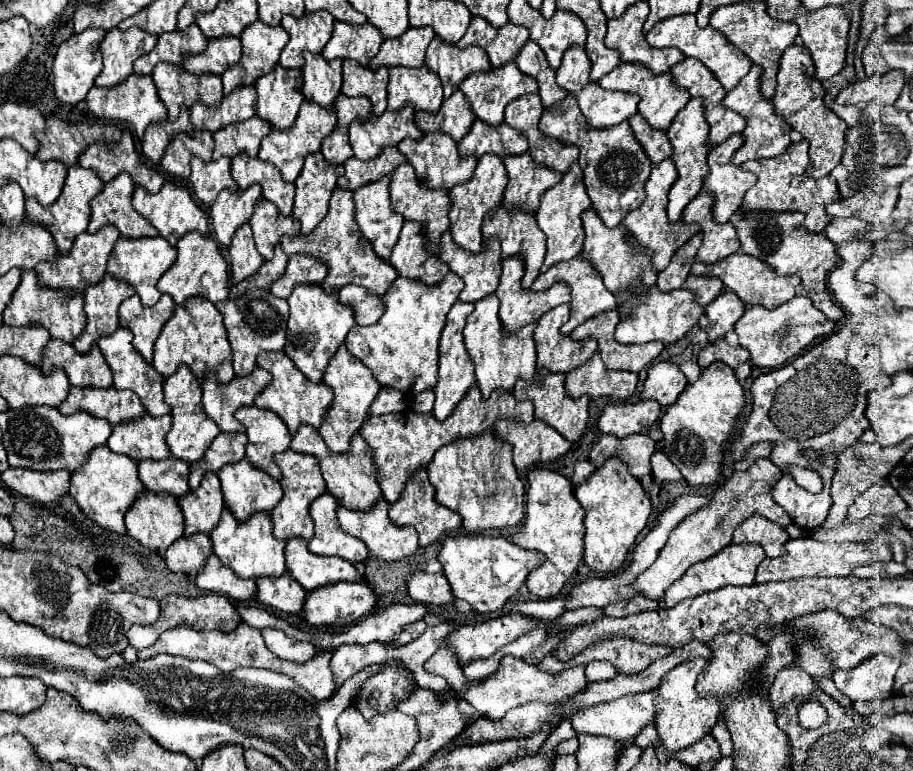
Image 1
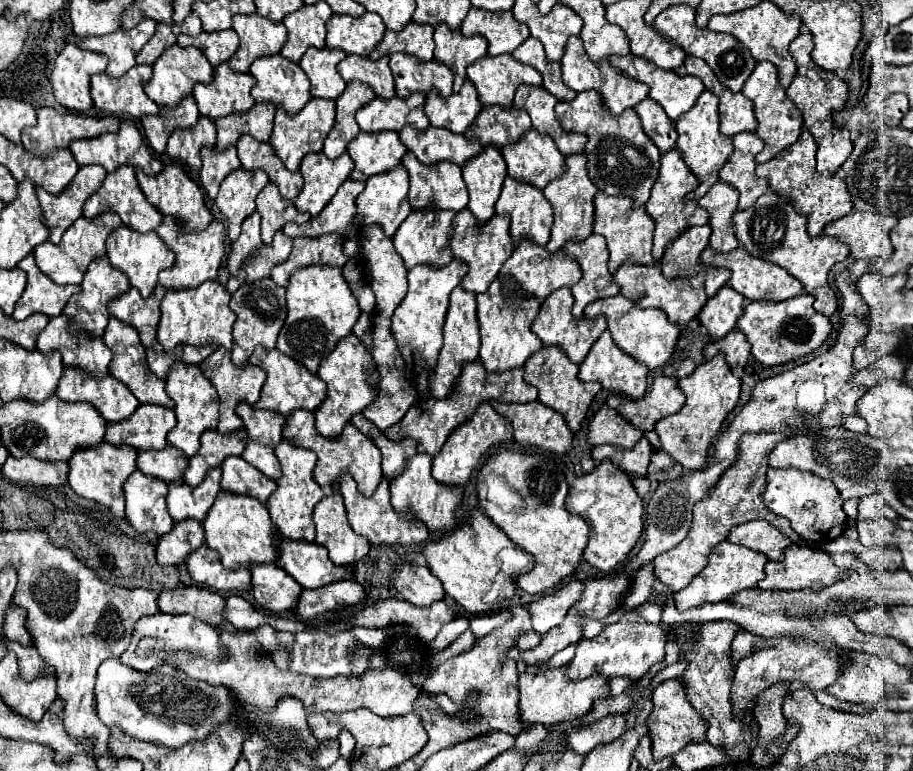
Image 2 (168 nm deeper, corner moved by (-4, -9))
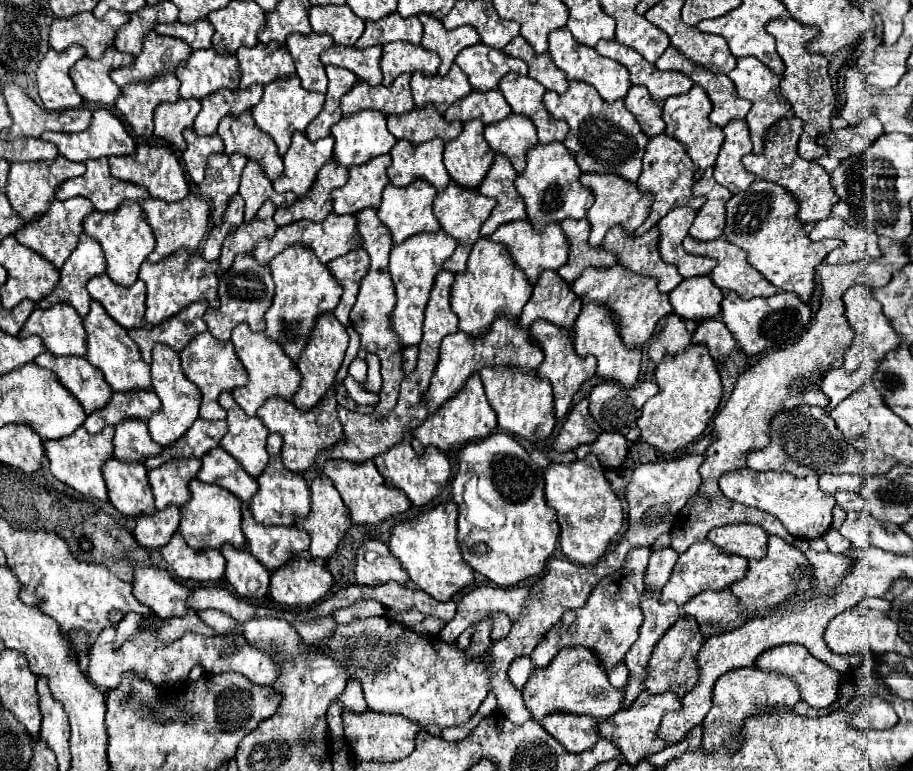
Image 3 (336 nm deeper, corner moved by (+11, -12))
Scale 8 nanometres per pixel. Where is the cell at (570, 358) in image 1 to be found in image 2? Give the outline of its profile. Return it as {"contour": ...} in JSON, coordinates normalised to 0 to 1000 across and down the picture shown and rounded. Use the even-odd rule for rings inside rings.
{"contour":[[[610,375],[604,380],[604,385],[599,385],[599,390],[593,396],[590,401],[590,409],[586,414],[586,419],[582,422],[584,432],[590,435],[595,450],[604,450],[604,447],[610,447],[614,450],[621,463],[628,468],[628,471],[639,471],[639,466],[643,463],[643,458],[647,455],[650,445],[658,437],[658,432],[665,427],[665,419],[660,411],[647,416],[647,414],[636,414],[636,416],[628,416],[628,409],[625,409],[625,398],[628,398],[628,385],[625,385],[625,377],[623,375]]]}

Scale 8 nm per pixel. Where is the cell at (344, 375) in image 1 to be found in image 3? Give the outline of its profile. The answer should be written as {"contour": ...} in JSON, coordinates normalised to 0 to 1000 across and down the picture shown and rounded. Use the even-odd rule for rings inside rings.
{"contour":[[[357,405],[355,410],[350,410],[350,415],[346,418],[346,425],[342,425],[342,436],[340,436],[333,457],[329,459],[329,467],[324,470],[324,475],[326,475],[326,480],[331,485],[329,503],[324,506],[324,514],[320,514],[320,521],[324,524],[324,529],[340,532],[366,501],[368,482],[375,475],[379,451],[381,451],[381,431],[379,431],[379,425],[368,415],[368,410],[364,405]]]}

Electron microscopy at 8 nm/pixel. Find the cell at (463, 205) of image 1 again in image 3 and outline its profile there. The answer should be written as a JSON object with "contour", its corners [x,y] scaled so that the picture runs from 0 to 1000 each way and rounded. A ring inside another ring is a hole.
{"contour":[[[515,156],[508,158],[504,176],[488,184],[486,215],[493,231],[510,244],[524,244],[541,208],[541,197],[535,192],[528,169],[528,158]]]}

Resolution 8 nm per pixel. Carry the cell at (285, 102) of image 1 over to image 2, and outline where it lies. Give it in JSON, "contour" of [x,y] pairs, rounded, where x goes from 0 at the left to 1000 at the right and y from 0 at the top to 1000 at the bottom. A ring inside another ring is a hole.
{"contour":[[[308,71],[286,74],[273,92],[281,105],[275,115],[281,134],[297,134],[314,149],[323,149],[341,128],[338,105],[332,89]]]}

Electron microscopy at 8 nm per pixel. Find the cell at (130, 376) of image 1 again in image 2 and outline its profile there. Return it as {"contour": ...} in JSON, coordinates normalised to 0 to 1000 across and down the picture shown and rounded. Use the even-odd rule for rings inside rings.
{"contour":[[[122,411],[115,435],[113,435],[115,447],[122,453],[124,466],[119,471],[119,484],[130,492],[133,497],[137,497],[141,502],[141,507],[152,518],[152,523],[170,523],[170,525],[179,525],[189,530],[189,520],[185,518],[185,512],[181,510],[181,497],[163,479],[161,473],[161,460],[159,460],[159,450],[152,442],[152,435],[148,432],[148,427],[143,422],[137,422],[135,416]]]}

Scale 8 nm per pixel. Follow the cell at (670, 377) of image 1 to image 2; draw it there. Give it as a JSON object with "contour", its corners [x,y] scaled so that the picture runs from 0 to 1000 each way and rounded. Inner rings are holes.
{"contour":[[[717,489],[706,515],[687,518],[680,512],[669,512],[665,525],[704,559],[713,559],[722,543],[742,536],[750,525],[750,512],[744,505],[742,489]]]}

